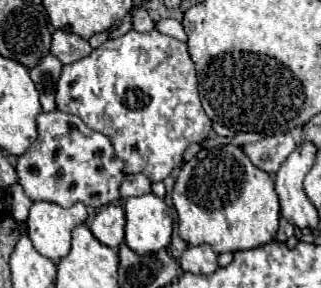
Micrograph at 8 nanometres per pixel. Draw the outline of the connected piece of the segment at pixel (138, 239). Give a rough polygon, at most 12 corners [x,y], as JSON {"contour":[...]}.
{"contour":[[155,194],[127,198],[125,242],[137,254],[169,246],[171,208]]}

